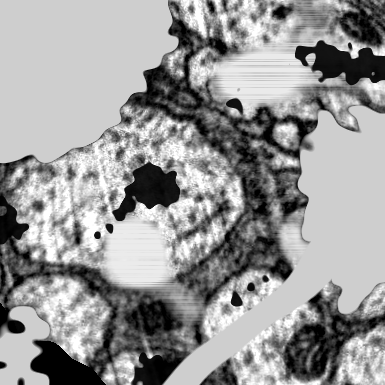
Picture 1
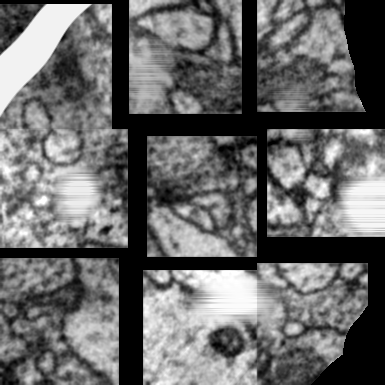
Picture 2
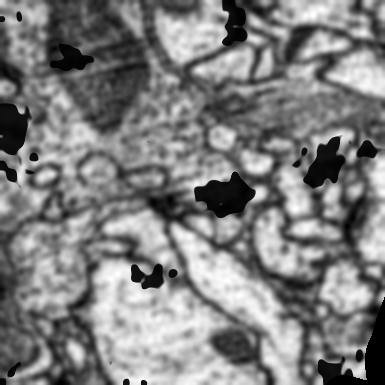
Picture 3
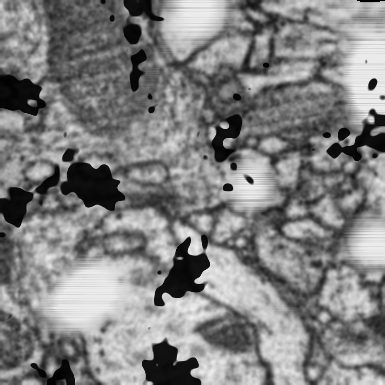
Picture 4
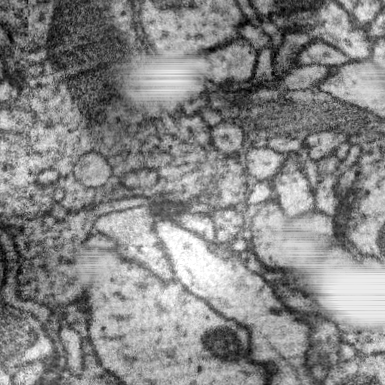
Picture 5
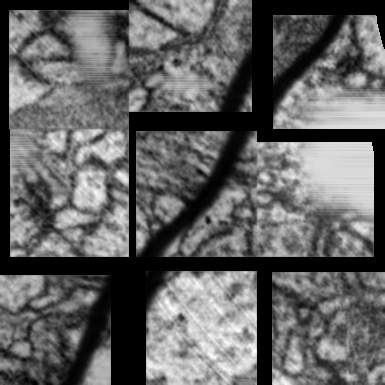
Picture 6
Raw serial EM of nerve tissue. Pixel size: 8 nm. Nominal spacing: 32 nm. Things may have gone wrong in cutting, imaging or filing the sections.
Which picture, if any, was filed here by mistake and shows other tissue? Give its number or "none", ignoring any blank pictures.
1

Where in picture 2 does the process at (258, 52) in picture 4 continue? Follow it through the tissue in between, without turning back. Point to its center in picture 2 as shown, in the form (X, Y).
(224, 52)

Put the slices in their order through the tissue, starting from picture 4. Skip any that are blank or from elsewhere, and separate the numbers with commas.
4, 3, 5, 6, 2

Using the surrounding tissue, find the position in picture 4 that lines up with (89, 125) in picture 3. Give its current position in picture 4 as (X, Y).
(88, 124)

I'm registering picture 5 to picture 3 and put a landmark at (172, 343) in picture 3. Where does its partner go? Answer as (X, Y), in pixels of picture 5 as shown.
(162, 336)

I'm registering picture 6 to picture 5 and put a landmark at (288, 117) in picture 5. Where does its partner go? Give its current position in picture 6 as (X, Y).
(87, 114)

